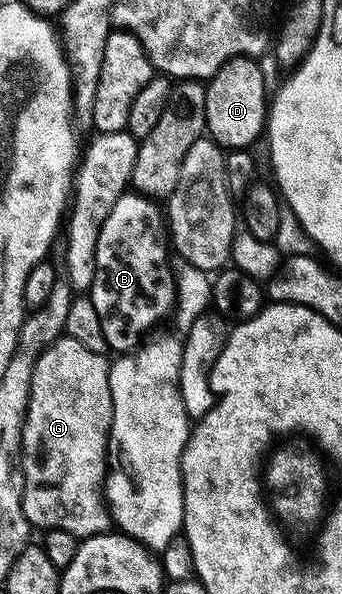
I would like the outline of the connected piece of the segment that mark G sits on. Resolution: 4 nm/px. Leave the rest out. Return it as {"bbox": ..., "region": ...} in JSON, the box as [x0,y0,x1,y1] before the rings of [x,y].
{"bbox":[22,335,112,539],"region":[[[61,335],[56,342],[36,361],[34,375],[30,383],[30,403],[28,404],[28,414],[24,420],[24,430],[22,431],[22,463],[24,464],[24,494],[22,495],[22,511],[26,511],[26,519],[37,530],[47,531],[49,529],[61,529],[70,531],[78,539],[86,537],[96,537],[100,533],[109,532],[110,514],[102,492],[104,478],[109,472],[108,464],[108,436],[112,426],[112,400],[110,399],[110,375],[108,367],[110,361],[105,354],[98,351],[89,351],[87,347],[82,347],[78,339]]]}

